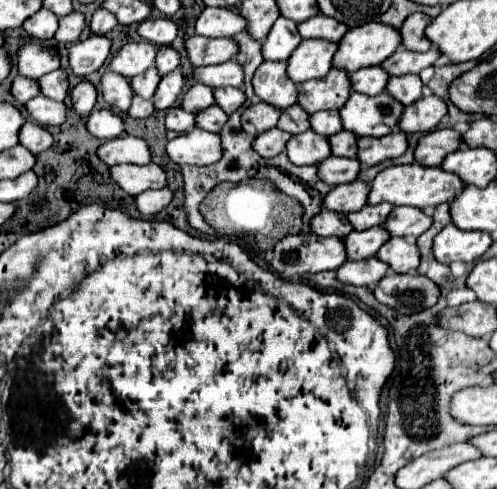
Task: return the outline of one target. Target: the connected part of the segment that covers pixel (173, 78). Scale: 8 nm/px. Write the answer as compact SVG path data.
M175 68L173 72L165 74L159 82L159 88L153 96L153 102L155 102L155 108L157 110L167 110L167 108L173 108L177 104L177 98L181 94L185 86L185 76L183 76L183 68Z

